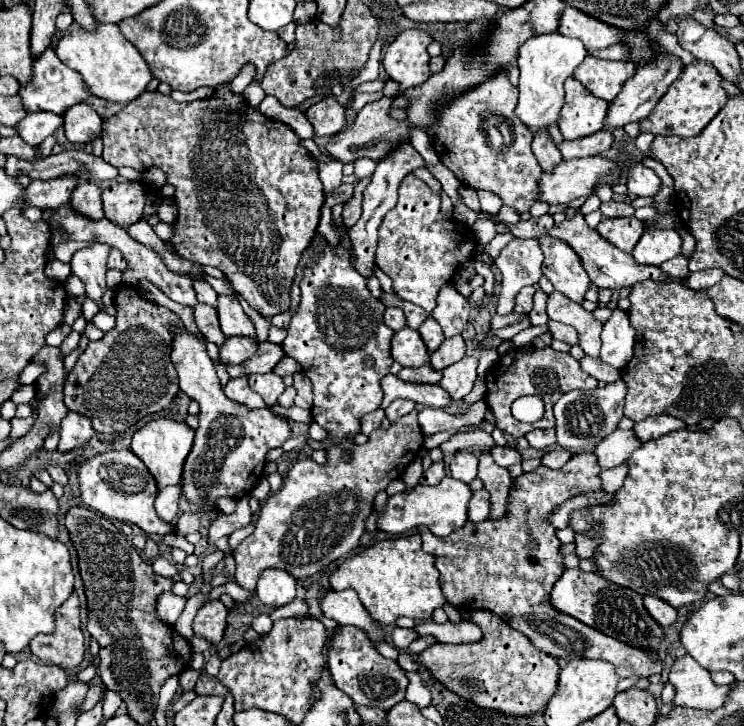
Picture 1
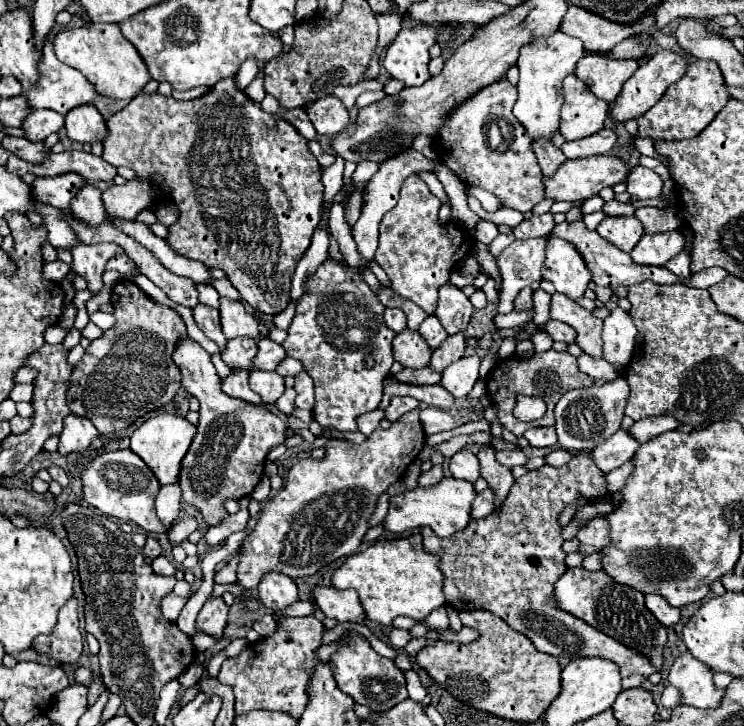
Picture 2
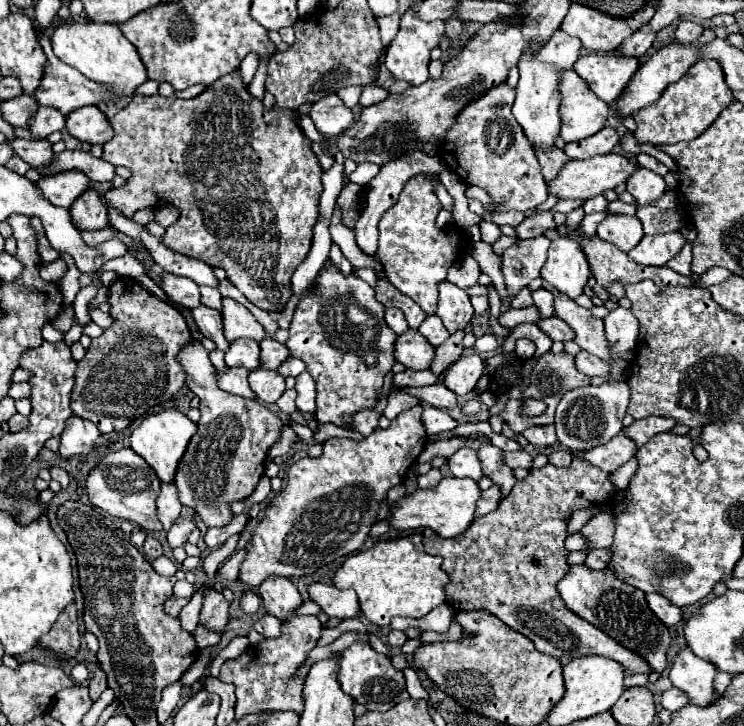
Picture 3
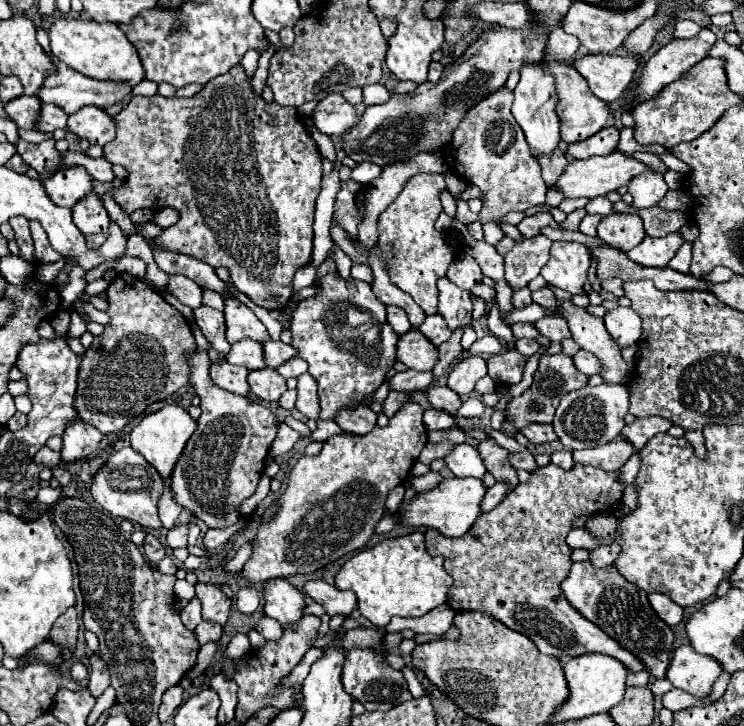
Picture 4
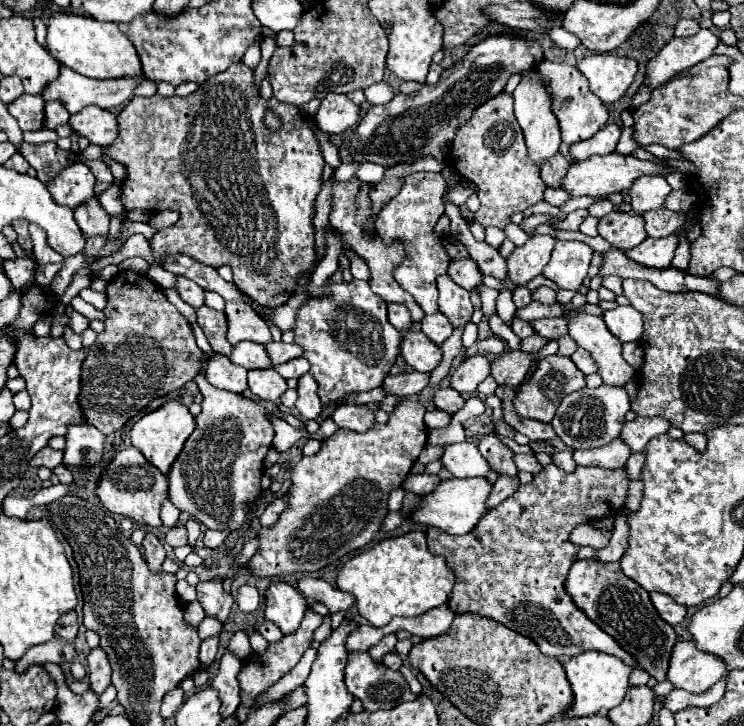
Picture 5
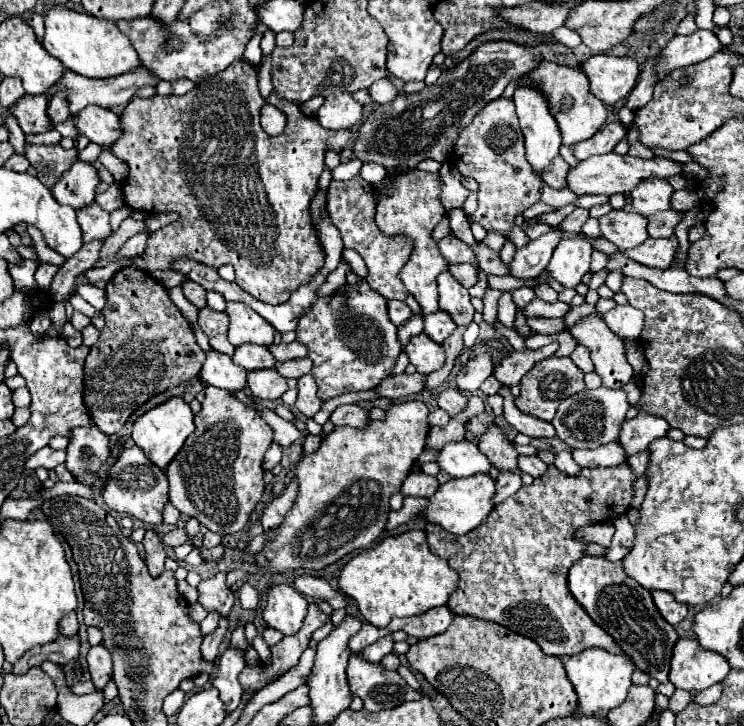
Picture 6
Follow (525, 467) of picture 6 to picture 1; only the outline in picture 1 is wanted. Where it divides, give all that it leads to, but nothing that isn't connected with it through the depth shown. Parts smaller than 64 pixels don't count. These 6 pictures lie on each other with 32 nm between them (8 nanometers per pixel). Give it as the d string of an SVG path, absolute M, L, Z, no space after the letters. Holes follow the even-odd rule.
M494 446L492 450L490 450L492 454L494 454L494 460L500 464L500 466L512 466L512 464L522 464L522 454L518 452L518 450L514 450L514 448L498 448L498 446Z

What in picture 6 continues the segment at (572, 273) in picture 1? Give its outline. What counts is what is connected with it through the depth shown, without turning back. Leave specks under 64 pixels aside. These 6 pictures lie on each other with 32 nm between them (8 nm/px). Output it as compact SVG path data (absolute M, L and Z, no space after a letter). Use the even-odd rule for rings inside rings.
M584 234L564 238L558 242L546 270L550 270L552 278L564 284L566 288L574 288L576 284L580 284L582 276L590 270L592 250L594 248Z

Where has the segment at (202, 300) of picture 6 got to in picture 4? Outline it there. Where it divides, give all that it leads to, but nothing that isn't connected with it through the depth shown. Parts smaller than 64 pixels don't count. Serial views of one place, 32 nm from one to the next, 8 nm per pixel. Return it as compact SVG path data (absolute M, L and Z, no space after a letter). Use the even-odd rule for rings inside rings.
M172 276L170 278L170 290L176 294L176 298L190 306L190 308L200 308L202 306L202 288L192 282L186 276Z

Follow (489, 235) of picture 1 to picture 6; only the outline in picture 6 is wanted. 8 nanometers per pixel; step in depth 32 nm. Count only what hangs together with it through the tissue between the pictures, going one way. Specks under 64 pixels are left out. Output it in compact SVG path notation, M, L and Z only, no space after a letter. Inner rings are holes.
M488 232L486 238L484 238L480 244L484 244L484 246L488 246L490 250L498 252L498 250L504 246L504 242L506 242L506 238L504 238L502 234L498 234L498 232Z

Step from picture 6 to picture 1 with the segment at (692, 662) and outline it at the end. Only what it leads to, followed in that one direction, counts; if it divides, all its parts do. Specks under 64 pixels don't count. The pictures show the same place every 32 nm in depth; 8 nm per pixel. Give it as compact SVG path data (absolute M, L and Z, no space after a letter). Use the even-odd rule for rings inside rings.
M690 654L678 658L670 670L670 684L676 688L676 706L716 710L724 704L728 686L716 686L710 672Z

